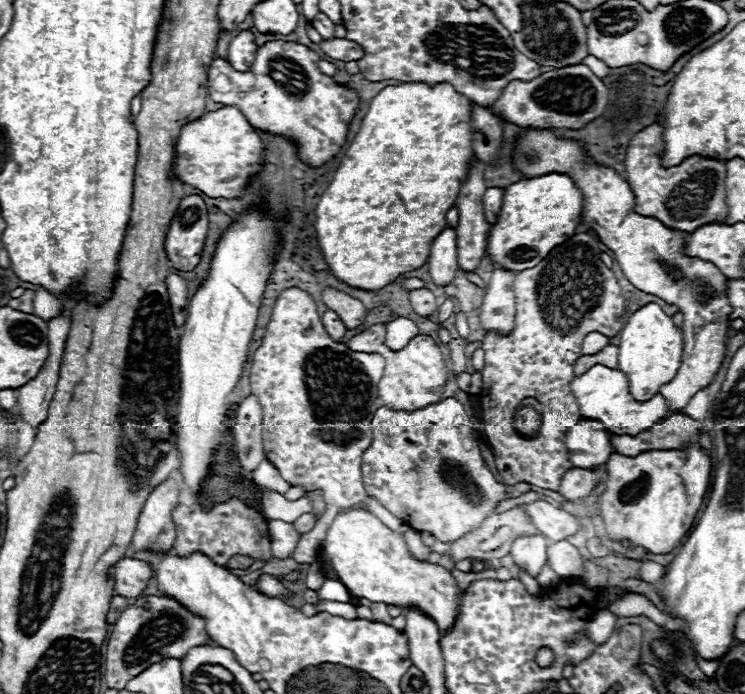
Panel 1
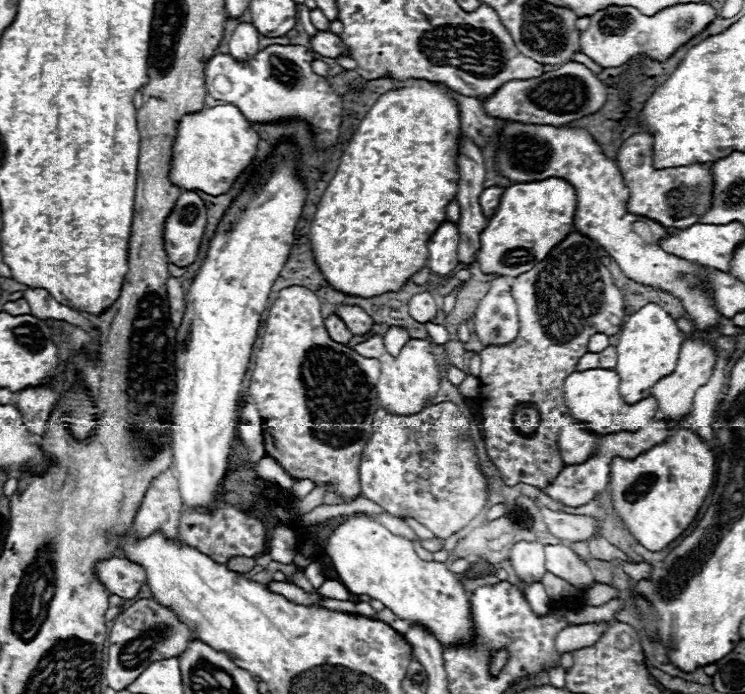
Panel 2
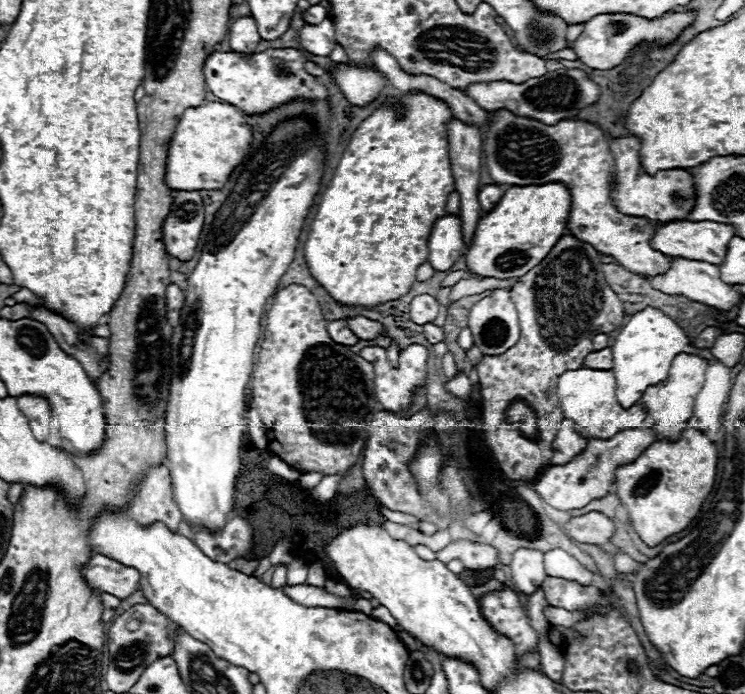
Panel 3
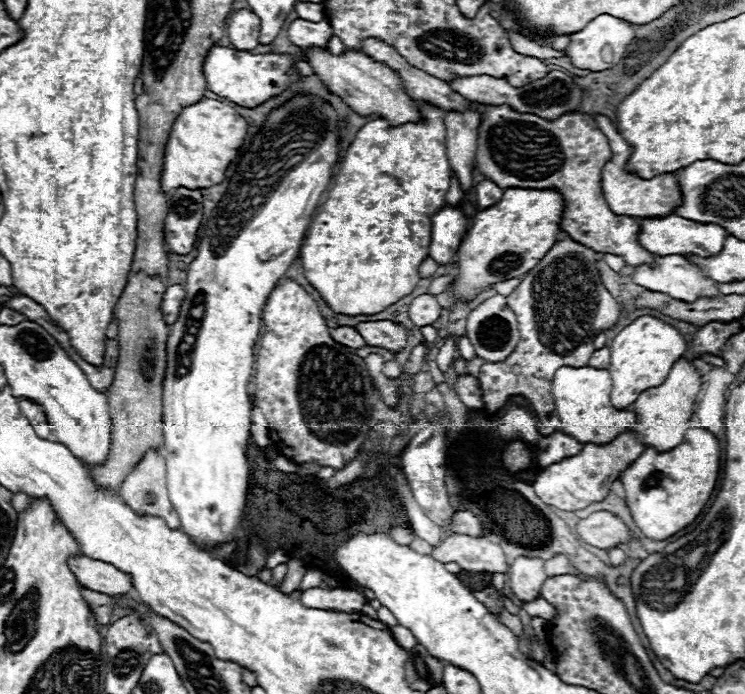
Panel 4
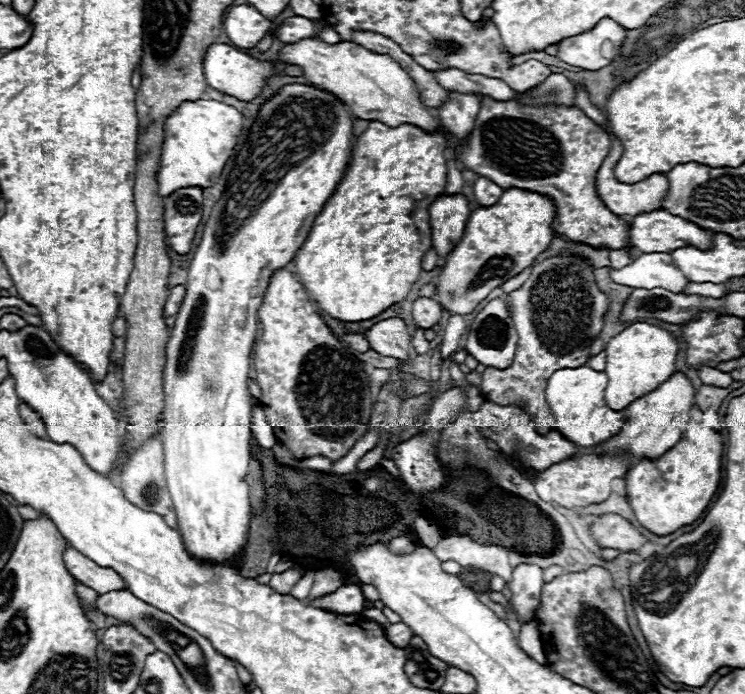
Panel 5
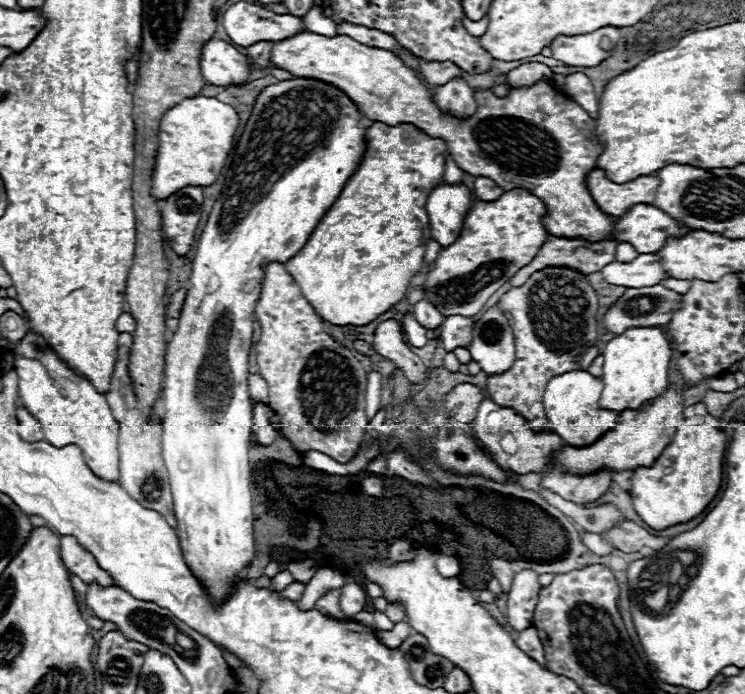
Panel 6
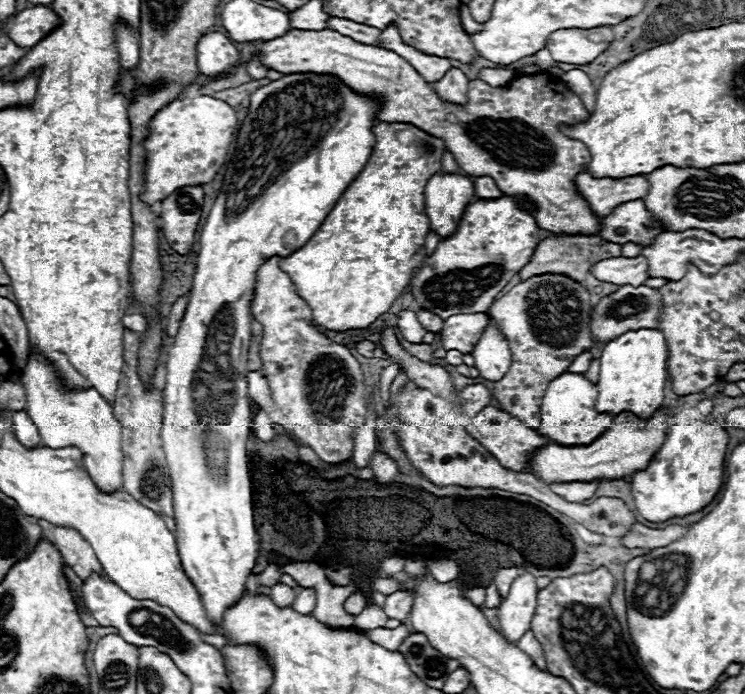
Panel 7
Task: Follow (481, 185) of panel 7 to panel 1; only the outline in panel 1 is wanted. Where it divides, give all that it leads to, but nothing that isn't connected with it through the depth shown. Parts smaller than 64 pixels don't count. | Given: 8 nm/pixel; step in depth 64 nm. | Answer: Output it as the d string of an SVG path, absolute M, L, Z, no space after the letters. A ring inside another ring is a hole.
M488 188L482 196L482 206L484 206L484 216L490 224L496 222L496 216L502 208L502 196L504 196L504 190L502 188Z

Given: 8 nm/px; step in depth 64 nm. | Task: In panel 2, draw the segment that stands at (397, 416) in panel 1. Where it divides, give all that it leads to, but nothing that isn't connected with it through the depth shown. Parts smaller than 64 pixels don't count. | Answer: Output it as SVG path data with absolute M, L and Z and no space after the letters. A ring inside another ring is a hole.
M442 402L436 406L426 406L418 414L400 416L386 410L374 414L374 430L366 450L360 460L360 482L362 494L380 504L394 516L410 516L432 530L438 538L448 538L460 528L464 528L472 518L480 514L486 500L486 482L478 470L478 458L472 442L466 436L468 420L460 414L456 404Z

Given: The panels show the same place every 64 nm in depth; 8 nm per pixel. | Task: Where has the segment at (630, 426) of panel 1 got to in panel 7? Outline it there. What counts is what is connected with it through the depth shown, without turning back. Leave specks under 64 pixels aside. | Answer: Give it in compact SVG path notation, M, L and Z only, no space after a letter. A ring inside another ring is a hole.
M562 374L558 378L554 378L542 398L542 422L538 426L538 434L548 438L554 444L560 446L586 446L592 444L596 438L602 436L604 430L608 430L612 426L612 416L606 414L598 414L594 410L598 398L598 388L594 384L590 384L584 374Z

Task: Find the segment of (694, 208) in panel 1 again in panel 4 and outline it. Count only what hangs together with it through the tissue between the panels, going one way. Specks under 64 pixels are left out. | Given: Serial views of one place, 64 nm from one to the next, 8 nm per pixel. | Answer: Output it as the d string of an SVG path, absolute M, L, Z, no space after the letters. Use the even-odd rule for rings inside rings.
M594 114L594 120L596 120L598 128L606 134L606 138L610 142L610 150L612 150L610 160L602 168L602 194L604 194L606 202L608 202L610 210L616 212L616 214L622 214L622 216L640 216L640 218L652 218L652 216L672 214L672 208L680 202L680 188L676 184L674 174L666 172L666 174L658 174L658 176L650 178L650 180L642 180L638 176L626 174L624 172L624 164L630 158L632 148L616 132L616 128L610 122L610 118L606 118L602 114Z

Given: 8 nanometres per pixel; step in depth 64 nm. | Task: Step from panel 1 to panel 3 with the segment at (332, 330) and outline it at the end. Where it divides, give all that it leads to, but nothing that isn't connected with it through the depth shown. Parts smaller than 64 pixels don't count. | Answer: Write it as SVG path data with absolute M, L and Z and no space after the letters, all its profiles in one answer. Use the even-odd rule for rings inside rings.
M344 320L328 322L328 334L334 342L344 344L344 346L354 346L358 342L358 336L348 328L348 324Z

